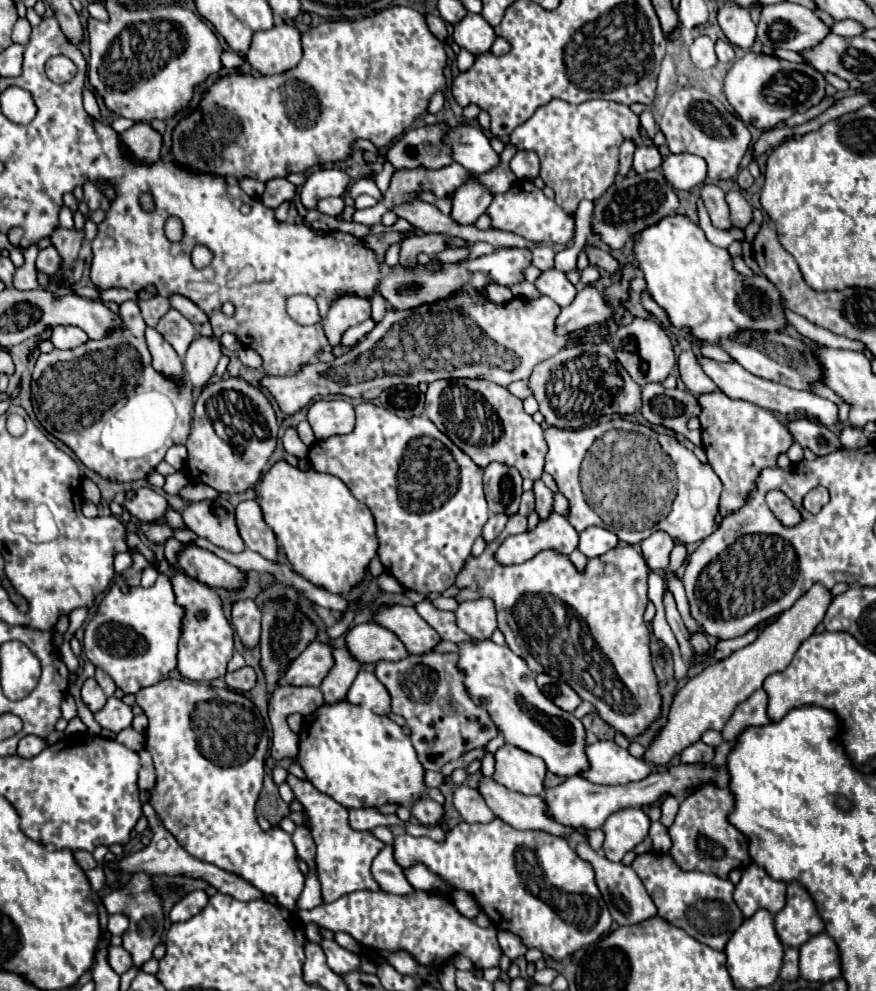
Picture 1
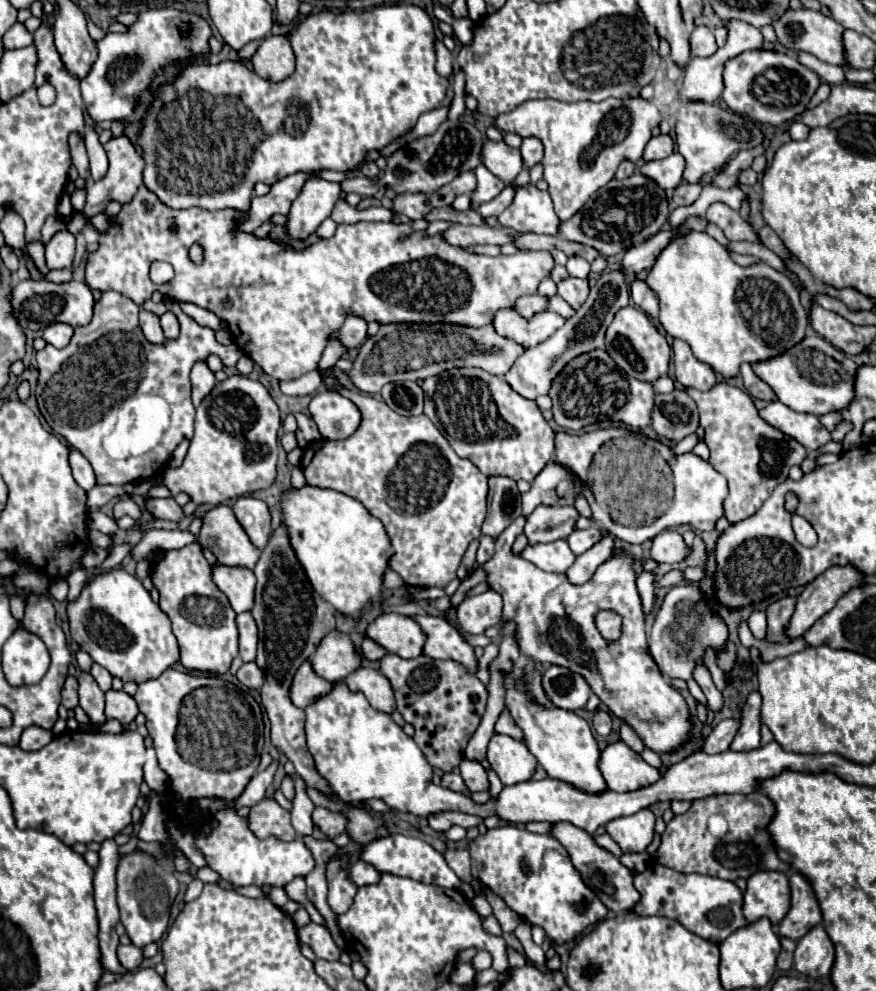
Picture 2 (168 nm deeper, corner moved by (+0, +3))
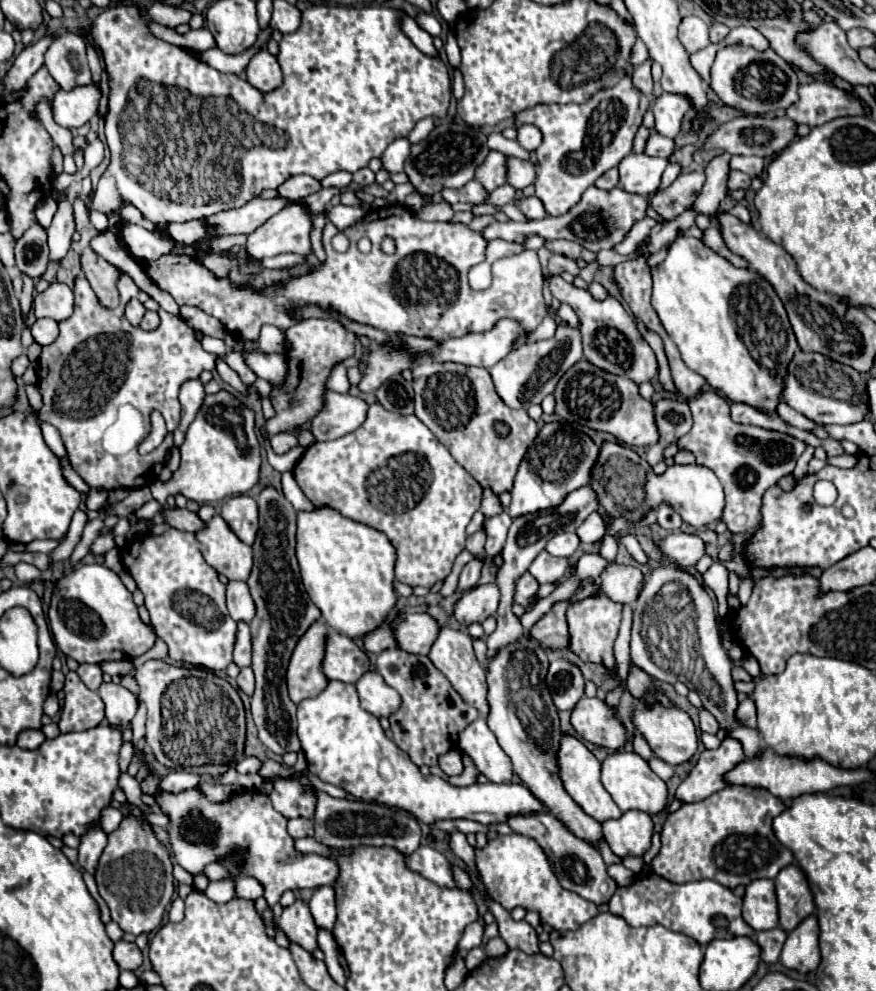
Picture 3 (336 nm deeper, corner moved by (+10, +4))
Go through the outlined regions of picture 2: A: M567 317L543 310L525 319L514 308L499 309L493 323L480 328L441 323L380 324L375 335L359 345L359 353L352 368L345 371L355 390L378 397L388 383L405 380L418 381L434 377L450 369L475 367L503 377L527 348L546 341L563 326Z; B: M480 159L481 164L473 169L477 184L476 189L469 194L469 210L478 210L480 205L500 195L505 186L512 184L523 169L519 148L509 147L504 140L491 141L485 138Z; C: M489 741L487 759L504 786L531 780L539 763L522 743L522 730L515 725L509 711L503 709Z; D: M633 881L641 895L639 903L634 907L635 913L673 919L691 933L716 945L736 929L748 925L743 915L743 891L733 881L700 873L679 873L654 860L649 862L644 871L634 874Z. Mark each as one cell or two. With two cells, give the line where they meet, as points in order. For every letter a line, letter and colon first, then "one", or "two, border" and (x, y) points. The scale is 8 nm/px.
A: two, border (493, 323), (492, 327), (499, 334), (515, 340), (526, 348)
B: two, border (481, 164), (495, 174), (505, 185)
C: two, border (494, 734), (504, 733), (520, 740)
D: one

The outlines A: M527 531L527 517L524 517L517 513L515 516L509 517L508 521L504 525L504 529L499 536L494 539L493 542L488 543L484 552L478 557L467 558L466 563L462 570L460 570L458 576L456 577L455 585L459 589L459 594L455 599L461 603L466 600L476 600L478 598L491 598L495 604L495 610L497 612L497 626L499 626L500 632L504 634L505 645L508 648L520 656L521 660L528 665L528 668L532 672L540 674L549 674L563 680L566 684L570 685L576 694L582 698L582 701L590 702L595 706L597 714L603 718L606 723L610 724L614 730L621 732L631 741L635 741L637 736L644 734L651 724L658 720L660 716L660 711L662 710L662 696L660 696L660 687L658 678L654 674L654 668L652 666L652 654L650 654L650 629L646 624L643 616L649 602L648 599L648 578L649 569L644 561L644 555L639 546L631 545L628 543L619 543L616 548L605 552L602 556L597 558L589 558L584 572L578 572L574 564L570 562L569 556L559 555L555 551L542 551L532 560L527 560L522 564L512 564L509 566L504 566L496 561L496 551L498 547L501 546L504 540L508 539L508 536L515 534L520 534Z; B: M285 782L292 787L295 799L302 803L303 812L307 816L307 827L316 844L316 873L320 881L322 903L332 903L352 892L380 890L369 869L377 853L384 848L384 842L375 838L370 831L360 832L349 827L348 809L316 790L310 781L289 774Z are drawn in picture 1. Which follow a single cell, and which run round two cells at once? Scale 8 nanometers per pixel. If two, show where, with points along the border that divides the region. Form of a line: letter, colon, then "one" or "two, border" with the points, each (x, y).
A: one
B: one

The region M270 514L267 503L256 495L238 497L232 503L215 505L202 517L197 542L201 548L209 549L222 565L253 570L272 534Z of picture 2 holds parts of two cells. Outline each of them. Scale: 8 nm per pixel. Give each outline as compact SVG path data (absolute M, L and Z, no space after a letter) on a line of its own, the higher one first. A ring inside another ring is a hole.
M247 495L232 501L231 507L250 541L263 551L272 534L271 513L267 503L256 495Z
M231 503L215 505L202 517L201 527L197 542L201 548L209 549L218 562L254 569L261 551L244 532Z

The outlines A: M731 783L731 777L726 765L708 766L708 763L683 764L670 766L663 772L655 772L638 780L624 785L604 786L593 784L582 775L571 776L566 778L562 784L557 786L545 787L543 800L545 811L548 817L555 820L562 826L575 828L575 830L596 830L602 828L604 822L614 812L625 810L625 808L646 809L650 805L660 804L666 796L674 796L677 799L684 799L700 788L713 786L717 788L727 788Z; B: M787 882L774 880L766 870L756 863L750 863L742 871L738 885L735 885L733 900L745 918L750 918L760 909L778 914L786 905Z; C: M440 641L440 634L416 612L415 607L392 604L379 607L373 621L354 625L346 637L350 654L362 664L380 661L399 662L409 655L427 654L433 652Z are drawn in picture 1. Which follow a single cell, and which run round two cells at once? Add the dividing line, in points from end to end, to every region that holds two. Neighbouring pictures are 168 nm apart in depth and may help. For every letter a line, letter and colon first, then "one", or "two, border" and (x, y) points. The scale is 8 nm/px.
A: one
B: one
C: two, border (373, 621), (387, 627), (399, 639), (409, 654)

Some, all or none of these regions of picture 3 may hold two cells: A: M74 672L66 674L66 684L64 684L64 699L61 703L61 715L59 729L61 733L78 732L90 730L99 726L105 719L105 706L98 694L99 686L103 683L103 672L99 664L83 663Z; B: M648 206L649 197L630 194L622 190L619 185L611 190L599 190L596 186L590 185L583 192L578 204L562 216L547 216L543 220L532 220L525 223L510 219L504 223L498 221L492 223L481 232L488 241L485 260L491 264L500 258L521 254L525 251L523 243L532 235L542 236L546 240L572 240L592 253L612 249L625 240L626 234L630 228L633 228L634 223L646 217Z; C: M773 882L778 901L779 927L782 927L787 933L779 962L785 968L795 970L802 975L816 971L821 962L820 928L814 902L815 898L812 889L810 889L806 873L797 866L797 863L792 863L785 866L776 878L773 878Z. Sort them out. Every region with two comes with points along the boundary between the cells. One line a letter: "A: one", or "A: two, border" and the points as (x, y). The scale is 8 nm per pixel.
A: two, border (75, 671), (79, 679), (89, 689), (97, 691)
B: two, border (488, 241), (501, 238), (522, 243)
C: two, border (815, 912), (807, 915), (795, 927), (786, 932)

